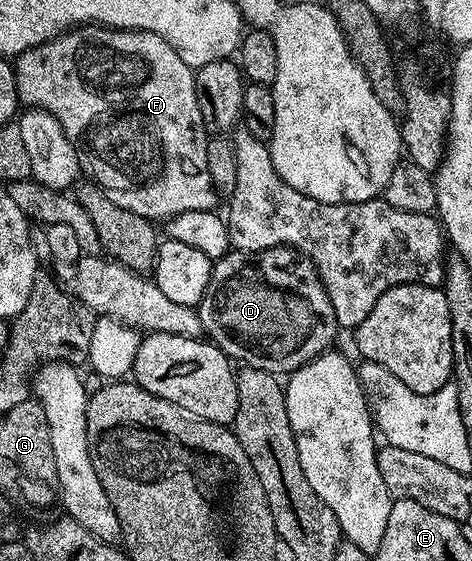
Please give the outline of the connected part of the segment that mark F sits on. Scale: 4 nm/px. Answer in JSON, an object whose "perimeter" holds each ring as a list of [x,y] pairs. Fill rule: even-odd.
{"perimeter":[[[100,25],[66,29],[56,39],[48,39],[21,55],[59,63],[61,51],[65,55],[71,51],[69,71],[16,71],[17,97],[26,108],[46,111],[59,121],[67,141],[77,150],[82,172],[92,177],[115,205],[123,205],[123,209],[131,209],[131,213],[139,213],[150,221],[168,221],[188,211],[214,210],[219,196],[213,189],[211,173],[207,173],[210,136],[203,125],[203,113],[199,113],[194,68],[163,71],[163,49],[147,49],[145,31]]]}

